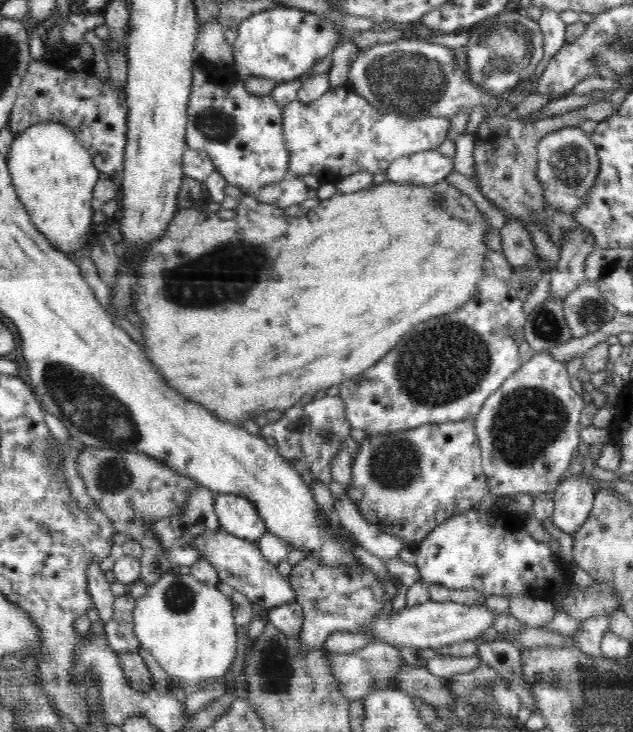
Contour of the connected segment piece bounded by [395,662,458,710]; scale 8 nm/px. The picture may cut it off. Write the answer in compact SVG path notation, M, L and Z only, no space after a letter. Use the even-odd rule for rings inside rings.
M401 664L401 669L395 674L396 687L405 690L411 697L419 697L423 702L434 707L443 706L453 710L458 699L445 689L445 679L430 674L426 667Z

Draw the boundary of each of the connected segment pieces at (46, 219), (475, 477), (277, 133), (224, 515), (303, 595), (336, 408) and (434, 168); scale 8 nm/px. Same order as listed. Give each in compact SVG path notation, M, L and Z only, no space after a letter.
M48 118L43 123L34 124L28 130L16 134L14 142L10 144L6 162L19 201L25 206L34 226L60 252L72 255L82 250L87 253L93 240L91 231L95 226L92 221L93 190L100 171L94 166L90 153L80 144L76 135L57 120Z
M474 417L460 422L423 425L400 433L368 435L362 444L358 444L358 451L352 458L352 486L344 487L346 496L356 503L360 514L370 524L404 539L406 548L415 547L441 522L470 512L489 491L481 465Z
M206 82L202 86L194 86L191 90L189 96L189 101L187 102L187 133L186 133L186 144L196 150L202 150L212 159L214 163L215 170L222 174L222 177L226 179L227 183L232 186L240 188L245 194L250 194L255 196L255 194L266 185L276 184L282 179L288 177L288 161L290 160L290 153L288 152L287 146L285 145L283 139L283 108L276 104L270 95L252 95L246 91L246 88L238 88L242 84L234 84L234 88L222 88L214 82Z
M217 493L214 511L221 528L234 536L258 542L267 532L256 505L237 493Z
M312 559L296 564L287 579L296 593L297 603L303 610L303 626L299 634L303 652L325 646L326 638L332 632L360 633L366 622L376 618L384 610L384 604L396 596L398 582L397 577L390 579L390 574L385 579L380 579L363 565L349 570Z
M325 395L307 404L299 402L286 409L277 422L261 428L260 436L275 440L278 454L300 473L304 482L311 485L318 481L329 485L333 480L330 462L343 449L342 442L351 436L352 430L345 416L344 401L339 395Z
M438 149L420 151L397 158L384 172L388 181L431 185L444 182L446 176L454 172L454 159Z

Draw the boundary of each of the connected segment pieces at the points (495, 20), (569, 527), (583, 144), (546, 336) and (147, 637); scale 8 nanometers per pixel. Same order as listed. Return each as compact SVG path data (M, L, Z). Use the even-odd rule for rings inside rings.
M508 11L502 12L484 19L473 26L470 38L466 47L466 57L468 57L468 73L474 85L484 86L493 92L512 92L514 87L525 83L528 78L534 76L536 66L540 64L544 56L544 39L538 21L532 20L525 12Z
M585 476L563 480L554 490L554 508L551 519L554 526L568 534L582 526L593 509L595 489Z
M578 126L560 128L545 134L537 144L538 170L536 170L540 183L544 187L544 201L560 212L575 214L575 210L583 207L585 198L589 195L590 189L595 185L600 161L596 152L596 146L590 135Z
M548 296L528 315L523 332L535 354L569 342L573 336L564 317L564 299Z
M169 572L135 600L133 631L170 676L182 680L220 678L236 656L236 628L233 606L216 586L200 582L192 574Z

